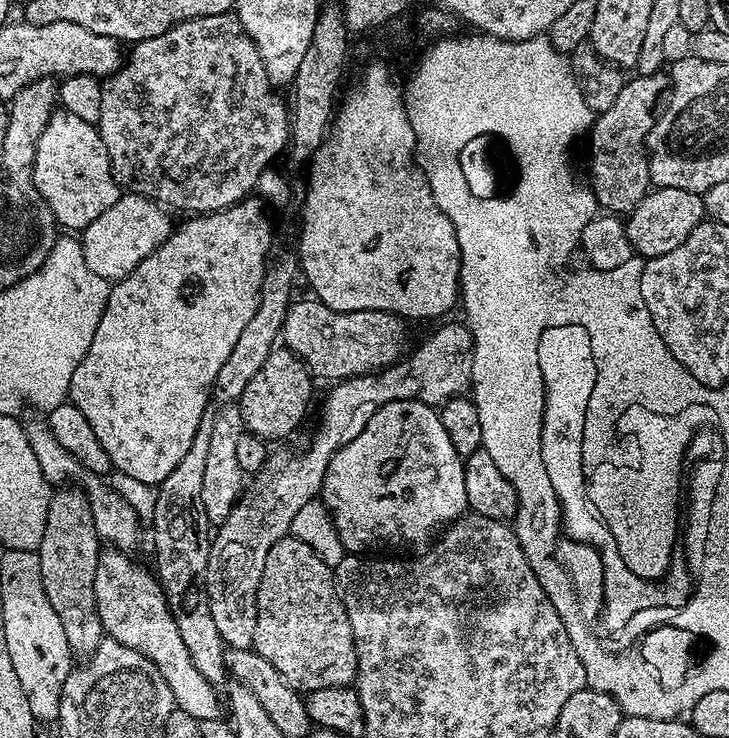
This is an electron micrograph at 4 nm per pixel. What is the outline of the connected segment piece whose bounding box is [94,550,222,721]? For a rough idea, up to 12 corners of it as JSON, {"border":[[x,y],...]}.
{"border":[[124,550],[94,578],[107,637],[146,654],[179,711],[221,719],[160,581]]}

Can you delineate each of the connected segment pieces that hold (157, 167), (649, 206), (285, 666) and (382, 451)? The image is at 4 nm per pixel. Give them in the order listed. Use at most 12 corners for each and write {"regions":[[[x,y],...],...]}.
{"regions":[[[232,12],[103,81],[121,189],[222,212],[290,143]],[[653,187],[627,213],[637,257],[682,246],[705,223],[701,193]],[[266,554],[252,648],[304,694],[356,679],[333,569]],[[393,402],[332,455],[352,554],[427,545],[469,511],[431,404]]]}

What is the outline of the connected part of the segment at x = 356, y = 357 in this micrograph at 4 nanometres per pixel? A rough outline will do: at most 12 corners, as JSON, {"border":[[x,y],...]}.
{"border":[[288,305],[282,344],[339,382],[405,355],[409,325],[386,310]]}

